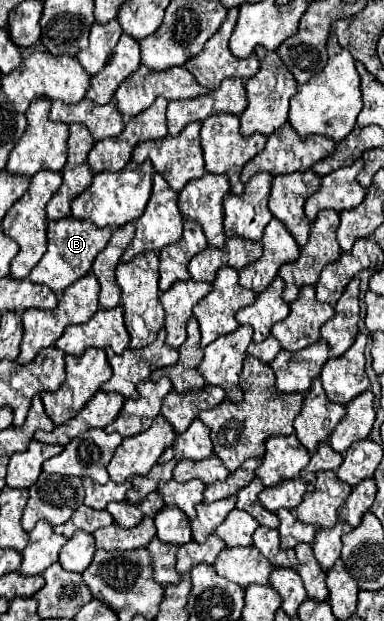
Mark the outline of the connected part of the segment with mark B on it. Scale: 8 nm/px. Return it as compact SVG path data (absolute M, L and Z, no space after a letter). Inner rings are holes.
M64 217L58 221L48 223L48 251L40 259L40 263L30 271L30 281L38 285L52 287L54 293L64 291L68 285L72 285L76 279L88 275L92 269L94 257L108 245L112 235L110 227L98 229L90 221L78 221L74 217Z

